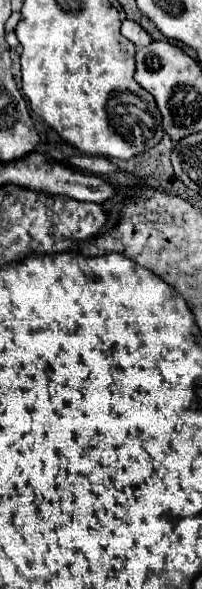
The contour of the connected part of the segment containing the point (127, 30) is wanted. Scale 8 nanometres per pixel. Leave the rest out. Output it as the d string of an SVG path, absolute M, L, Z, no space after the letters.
M123 20L123 26L121 26L121 32L123 32L123 36L125 38L129 38L137 48L141 48L141 46L147 46L149 42L153 42L151 40L151 36L137 24L137 22L133 22L133 20Z

